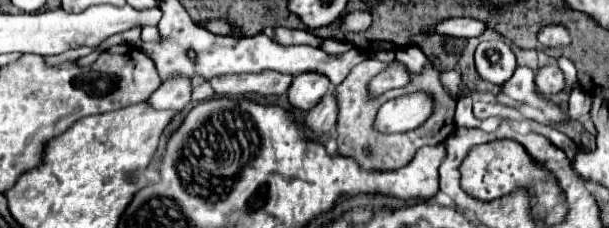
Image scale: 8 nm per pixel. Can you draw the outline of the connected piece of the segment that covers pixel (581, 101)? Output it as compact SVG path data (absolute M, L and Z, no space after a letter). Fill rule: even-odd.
M574 87L570 95L570 107L568 107L570 117L572 119L586 117L588 111L590 111L590 95L582 87Z

